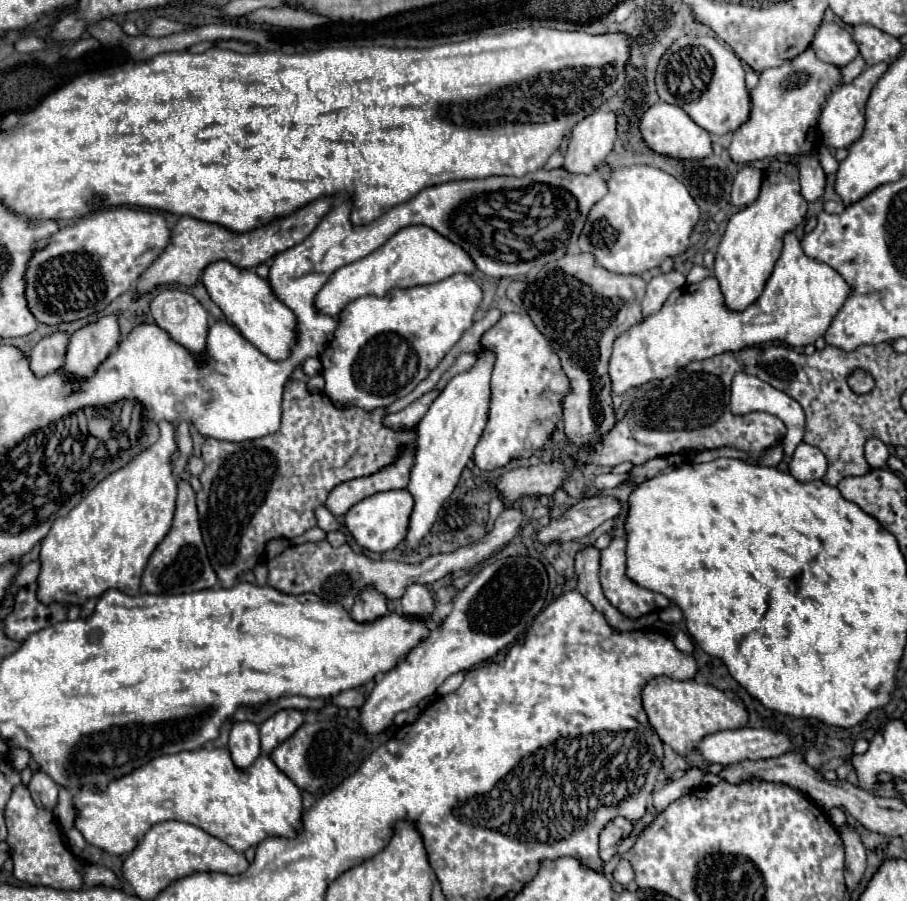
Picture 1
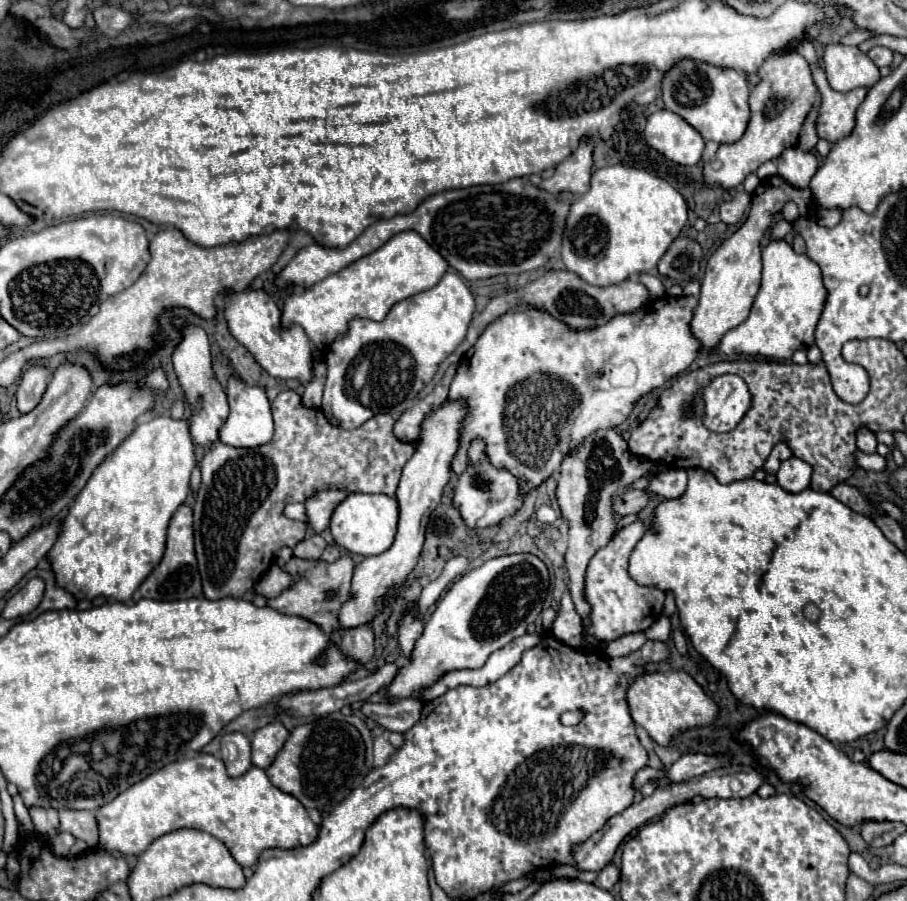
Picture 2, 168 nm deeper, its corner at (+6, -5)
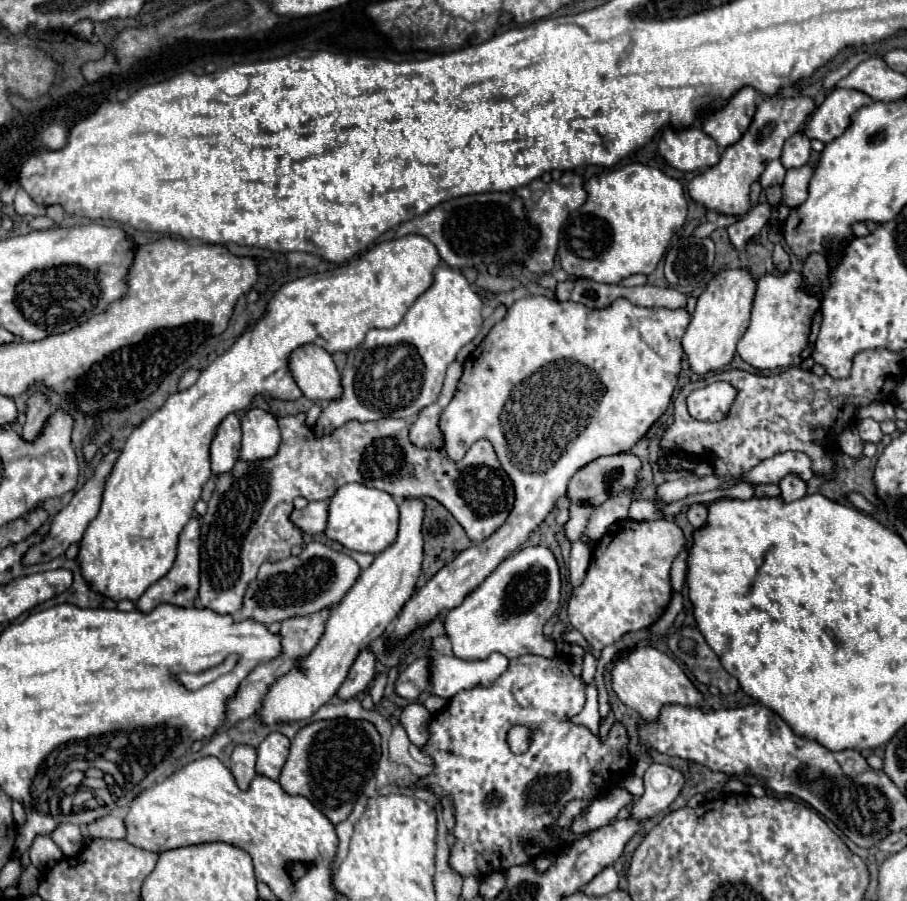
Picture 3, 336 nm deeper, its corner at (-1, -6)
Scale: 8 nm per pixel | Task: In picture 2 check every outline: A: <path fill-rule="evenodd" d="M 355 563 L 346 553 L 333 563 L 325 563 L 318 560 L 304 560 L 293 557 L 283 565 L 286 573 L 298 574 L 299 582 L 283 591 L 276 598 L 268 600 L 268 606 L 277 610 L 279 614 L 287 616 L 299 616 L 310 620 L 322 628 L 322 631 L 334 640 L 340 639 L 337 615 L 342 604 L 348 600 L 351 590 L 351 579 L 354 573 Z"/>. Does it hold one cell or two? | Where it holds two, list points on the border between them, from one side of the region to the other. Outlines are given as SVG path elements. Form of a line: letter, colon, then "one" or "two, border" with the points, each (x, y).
A: one

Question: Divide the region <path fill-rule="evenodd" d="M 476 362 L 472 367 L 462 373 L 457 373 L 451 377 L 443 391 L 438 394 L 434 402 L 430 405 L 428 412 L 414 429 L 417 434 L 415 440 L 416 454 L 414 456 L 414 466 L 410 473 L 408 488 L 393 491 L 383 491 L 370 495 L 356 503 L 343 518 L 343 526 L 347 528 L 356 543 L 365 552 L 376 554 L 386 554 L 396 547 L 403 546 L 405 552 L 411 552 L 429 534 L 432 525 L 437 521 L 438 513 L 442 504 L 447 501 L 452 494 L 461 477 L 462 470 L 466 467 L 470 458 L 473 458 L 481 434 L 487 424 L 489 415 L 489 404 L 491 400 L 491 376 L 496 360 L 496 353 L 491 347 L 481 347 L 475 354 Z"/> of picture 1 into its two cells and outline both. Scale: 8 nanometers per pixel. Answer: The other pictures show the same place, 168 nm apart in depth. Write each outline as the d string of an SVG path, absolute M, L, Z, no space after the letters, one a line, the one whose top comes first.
M481 347L475 356L474 365L451 377L414 429L417 434L416 454L408 482L408 492L413 497L414 507L410 514L408 534L402 544L405 552L417 548L429 534L432 525L437 521L442 504L452 494L462 470L470 458L473 458L474 448L487 424L496 353L491 347Z
M408 488L397 489L393 491L383 491L370 495L356 503L343 518L343 526L347 528L356 543L365 550L365 552L374 552L376 554L386 554L393 551L396 547L402 546L410 521L410 514L414 507L414 500Z

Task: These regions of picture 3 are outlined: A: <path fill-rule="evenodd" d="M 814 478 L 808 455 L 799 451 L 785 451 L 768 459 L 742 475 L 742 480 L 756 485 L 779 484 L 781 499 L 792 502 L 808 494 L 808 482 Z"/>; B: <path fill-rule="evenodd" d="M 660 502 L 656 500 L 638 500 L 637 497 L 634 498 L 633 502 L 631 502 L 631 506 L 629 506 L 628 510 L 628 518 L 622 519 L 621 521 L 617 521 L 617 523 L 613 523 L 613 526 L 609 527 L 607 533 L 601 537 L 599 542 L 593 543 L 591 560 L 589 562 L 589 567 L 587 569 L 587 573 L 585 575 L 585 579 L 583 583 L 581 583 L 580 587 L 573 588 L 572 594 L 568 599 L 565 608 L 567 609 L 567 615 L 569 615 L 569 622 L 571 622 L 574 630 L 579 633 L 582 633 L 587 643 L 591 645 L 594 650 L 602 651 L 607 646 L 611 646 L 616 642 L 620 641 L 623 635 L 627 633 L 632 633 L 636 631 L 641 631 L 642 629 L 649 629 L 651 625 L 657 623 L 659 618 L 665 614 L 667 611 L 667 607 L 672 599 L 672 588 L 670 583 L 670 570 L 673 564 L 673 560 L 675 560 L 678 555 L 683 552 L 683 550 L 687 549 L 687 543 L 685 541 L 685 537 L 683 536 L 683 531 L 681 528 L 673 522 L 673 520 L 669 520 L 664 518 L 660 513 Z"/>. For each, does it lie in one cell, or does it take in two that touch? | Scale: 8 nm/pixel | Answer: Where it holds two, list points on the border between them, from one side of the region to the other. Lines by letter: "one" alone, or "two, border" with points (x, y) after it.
A: two, border (807, 482), (798, 474), (789, 472), (777, 483)
B: two, border (662, 517), (655, 517), (652, 520), (633, 520), (628, 518)

